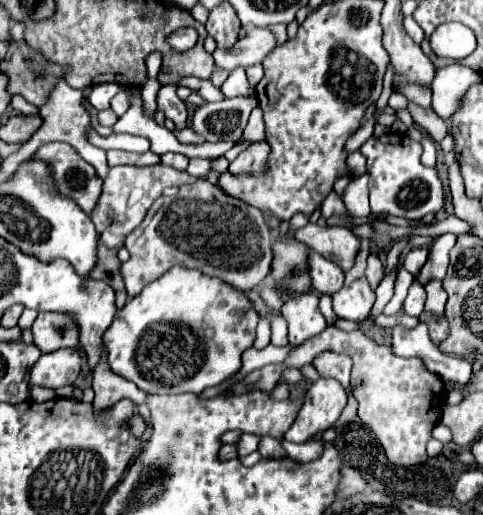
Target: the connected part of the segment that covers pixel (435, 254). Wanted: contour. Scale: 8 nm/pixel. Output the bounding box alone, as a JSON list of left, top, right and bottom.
[418,233,456,285]

